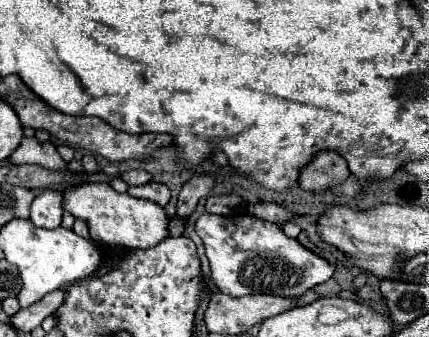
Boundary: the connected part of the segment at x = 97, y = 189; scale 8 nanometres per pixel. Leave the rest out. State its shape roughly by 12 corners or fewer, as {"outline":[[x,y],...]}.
{"outline":[[110,183],[62,193],[98,243],[150,249],[168,237],[158,203]]}

